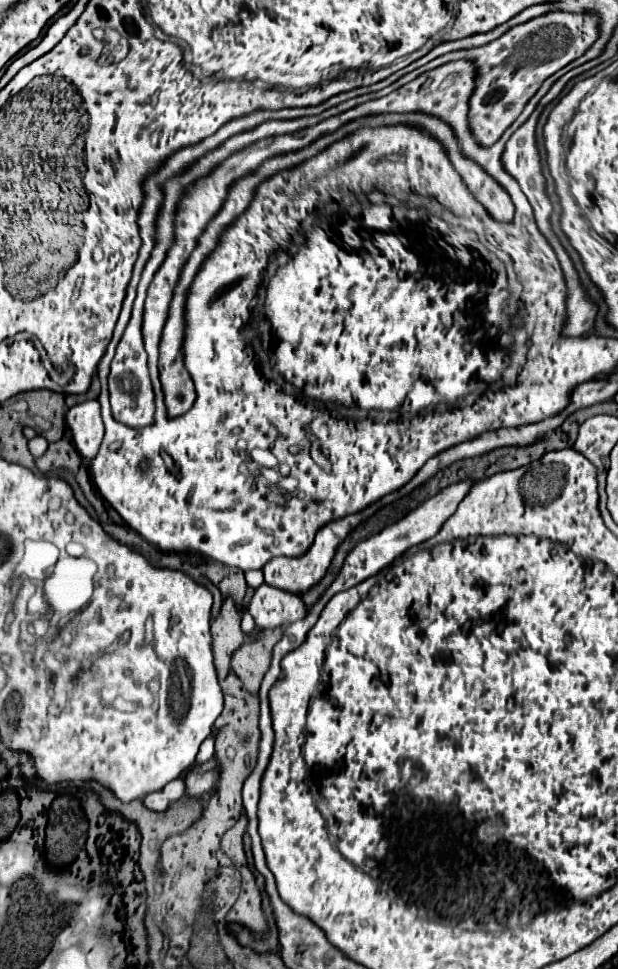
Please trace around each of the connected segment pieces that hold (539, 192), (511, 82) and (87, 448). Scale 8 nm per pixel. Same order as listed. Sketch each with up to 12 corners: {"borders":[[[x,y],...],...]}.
{"borders":[[[530,117],[506,143],[502,163],[552,237],[552,201]],[[594,11],[546,13],[474,49],[470,123],[496,143],[540,85],[600,35]],[[98,401],[70,407],[66,423],[80,455],[94,459],[104,437]]]}

